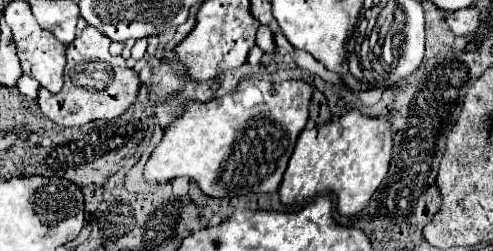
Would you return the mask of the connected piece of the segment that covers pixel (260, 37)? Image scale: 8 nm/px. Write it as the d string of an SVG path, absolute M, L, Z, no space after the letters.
M260 26L258 28L258 34L256 34L256 44L266 52L266 54L272 54L276 50L276 44L274 44L274 34L270 32L268 26Z

